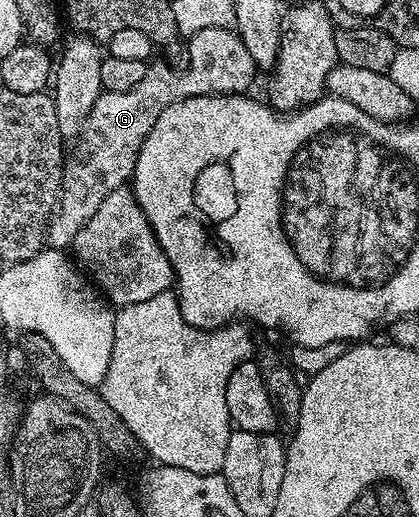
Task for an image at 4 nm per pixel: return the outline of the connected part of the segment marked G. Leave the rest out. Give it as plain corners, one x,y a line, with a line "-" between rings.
228,27
200,29
194,35
189,36
184,43
184,58
177,65
171,65
162,57
156,59
147,62
144,78
141,79
140,85
136,85
136,89
128,89
128,93
103,91
96,97
95,104
92,105
91,112
88,113
83,123
82,131
73,140
74,159
67,158
62,168
62,181
60,194
56,199
56,210
48,220
48,243
51,248
69,248
74,238
80,233
82,226
92,217
92,213
100,209
100,201
104,201
108,193
123,186
133,176
142,142
148,137
152,125
156,125
160,113
168,109
168,105
188,97
249,92
248,89
253,85
254,74
256,74
252,53
248,53
237,30

